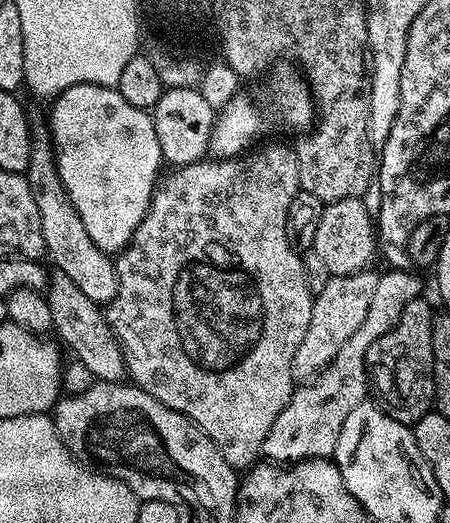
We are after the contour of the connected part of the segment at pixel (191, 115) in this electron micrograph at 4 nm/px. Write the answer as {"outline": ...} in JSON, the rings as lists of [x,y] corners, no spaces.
{"outline":[[[200,87],[166,88],[151,109],[155,138],[159,138],[161,159],[174,169],[186,168],[189,164],[200,164],[210,155],[209,143],[213,133],[215,109],[203,98]]]}

